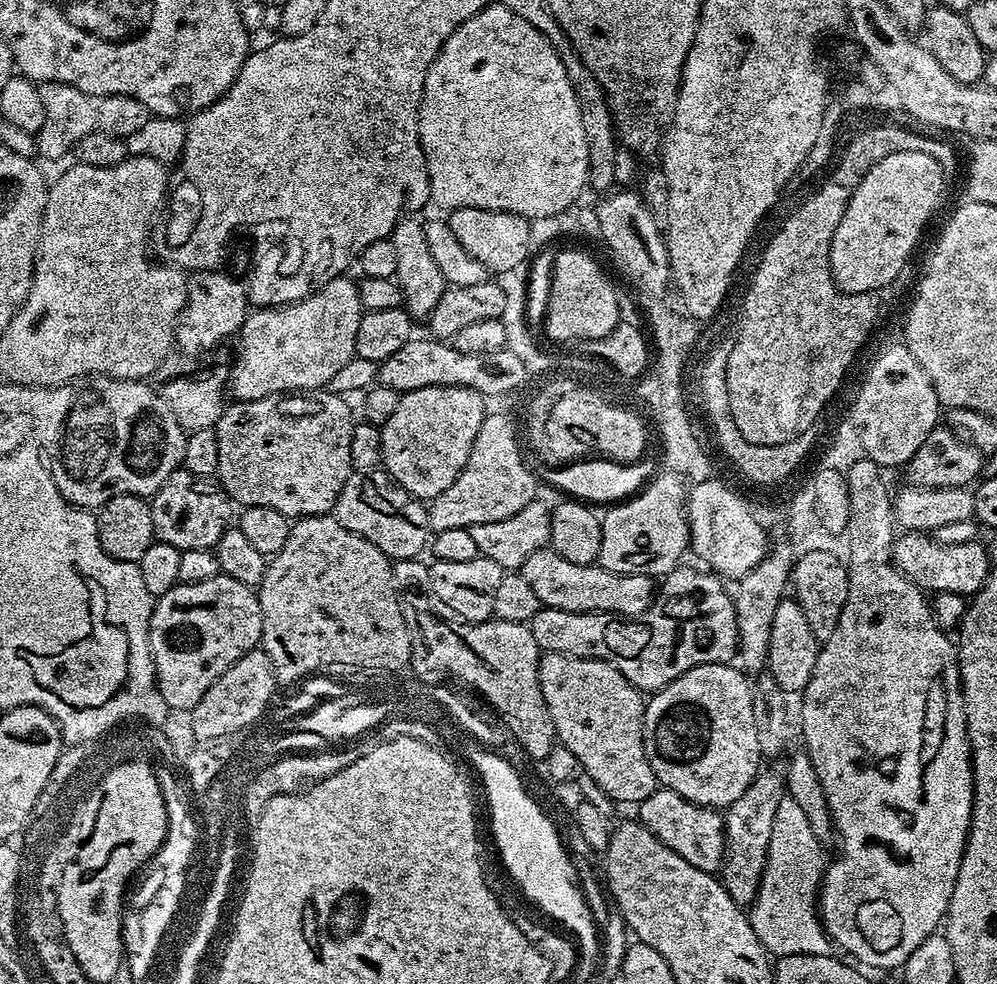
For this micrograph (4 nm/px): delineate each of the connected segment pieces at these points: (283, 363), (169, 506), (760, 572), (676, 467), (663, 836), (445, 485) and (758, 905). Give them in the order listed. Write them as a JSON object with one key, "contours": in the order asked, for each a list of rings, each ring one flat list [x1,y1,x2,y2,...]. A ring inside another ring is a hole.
{"contours":[[[341,278,301,304,268,306,249,315,242,329,244,336,244,360,236,364,236,377,230,380,230,388,236,391,235,399,240,402,255,402,279,397,281,394,302,394,306,364,314,360,314,344,356,344,358,326,365,316,364,304,360,300,360,285,354,279]],[[177,470,164,483,159,494,151,497,150,503,157,541,174,546,182,554,212,552,234,524,232,497,215,479,196,476,187,470]],[[782,558,763,560,749,576,739,581,740,589,734,592,736,617,740,631,740,650,738,667,741,672,755,678,760,671,768,668,768,651,772,645,774,630,774,614,778,614,778,606,786,599,792,579,793,565]],[[686,430,664,442,664,458,656,480,641,491,642,496,630,498,611,507,603,517,604,548,600,560,616,560,615,567,626,569,627,575,671,577,681,567,680,559,690,548,690,521,687,501,692,488,713,475,712,464,699,440]],[[657,790,645,804,639,805,639,823,650,830,674,854,686,858,690,866,703,872,719,873,724,866,728,838,722,827,722,816,715,808,691,804,676,792]],[[423,388,403,393,394,418,390,418,390,422,382,425,383,467,388,475,417,500,431,502,438,499,443,492,450,490,450,486,458,482,464,467,468,465,468,459,474,450,474,442,486,419,484,404,486,404,485,397,472,388]],[[785,798,778,806,778,814,774,818,774,834,768,851,768,868,764,871,764,880,760,884,756,902,750,908,754,934,758,934,762,946,773,957,833,955,834,941,828,935,821,913,818,911,818,901,822,896,822,881,826,875,825,865,820,865,820,848,822,841,816,837,814,830,810,830,810,818,806,818,806,810,802,810,802,806,798,806,796,800]]]}

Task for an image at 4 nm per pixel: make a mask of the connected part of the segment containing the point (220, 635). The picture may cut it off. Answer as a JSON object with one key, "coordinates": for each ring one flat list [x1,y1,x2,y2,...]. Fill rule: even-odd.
{"coordinates":[[226,575,197,584,181,582,155,601,152,611,152,658,156,661,158,687,169,709,184,714,202,702,202,698,240,659,261,647,264,638,264,615,259,595,242,582]]}

